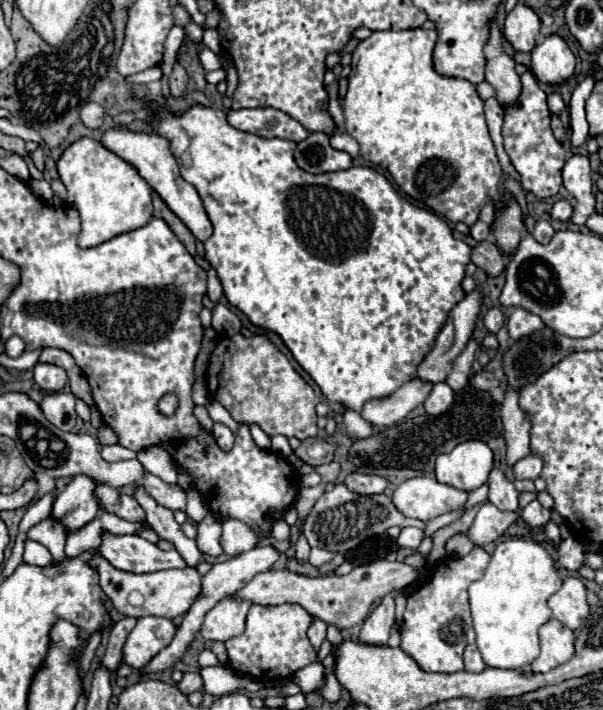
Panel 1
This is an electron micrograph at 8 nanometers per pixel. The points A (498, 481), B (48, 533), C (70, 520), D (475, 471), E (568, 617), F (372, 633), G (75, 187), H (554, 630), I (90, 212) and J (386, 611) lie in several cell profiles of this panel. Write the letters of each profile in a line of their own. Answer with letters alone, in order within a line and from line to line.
A
B
C
D
E
F J
G I
H

